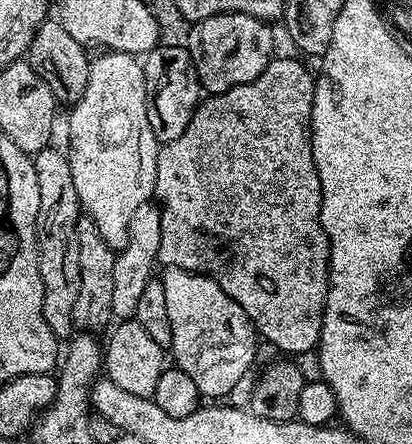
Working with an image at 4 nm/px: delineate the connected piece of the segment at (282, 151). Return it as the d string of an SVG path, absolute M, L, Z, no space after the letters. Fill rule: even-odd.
M277 56L258 75L256 81L249 85L239 85L225 93L213 93L205 96L197 105L186 131L178 135L178 139L165 141L156 151L156 192L155 200L160 207L160 223L162 235L160 239L161 266L169 269L185 269L191 273L204 273L212 277L246 311L252 320L257 334L264 337L272 345L281 349L281 354L308 353L317 348L322 331L322 315L328 298L328 236L320 222L320 208L322 207L322 183L318 179L318 167L314 163L312 150L312 104L316 83L314 73L303 65L303 60L295 61L292 57Z

